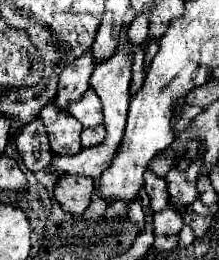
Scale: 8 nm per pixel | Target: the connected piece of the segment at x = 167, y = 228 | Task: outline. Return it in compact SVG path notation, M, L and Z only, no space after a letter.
M166 207L158 213L154 213L154 233L156 235L172 235L172 233L180 233L180 229L184 227L182 215L176 207Z

